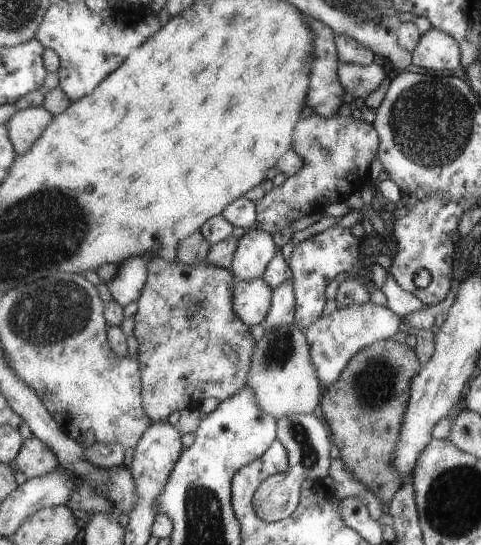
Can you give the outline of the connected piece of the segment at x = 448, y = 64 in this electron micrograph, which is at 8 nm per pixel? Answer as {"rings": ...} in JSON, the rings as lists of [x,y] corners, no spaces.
{"rings":[[[428,28],[419,37],[412,52],[412,65],[424,69],[446,69],[454,71],[458,67],[458,42],[447,33],[436,28]]]}

